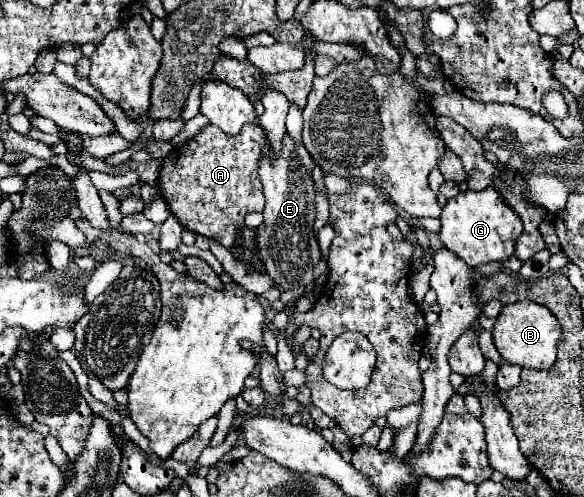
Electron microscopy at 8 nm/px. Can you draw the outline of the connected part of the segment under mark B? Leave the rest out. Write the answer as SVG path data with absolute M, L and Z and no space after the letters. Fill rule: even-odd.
M516 301L504 305L494 325L494 345L504 361L530 369L550 369L556 361L556 341L560 339L560 325L556 317L534 301Z

